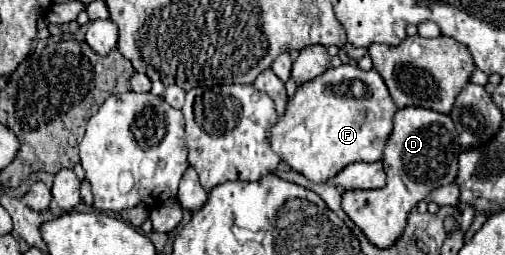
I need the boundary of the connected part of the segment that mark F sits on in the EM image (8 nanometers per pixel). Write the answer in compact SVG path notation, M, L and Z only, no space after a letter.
M355 63L331 67L315 77L315 81L297 89L279 125L271 129L271 149L275 149L291 169L315 183L325 183L349 163L381 161L393 131L395 113L397 107L375 69L363 71Z

